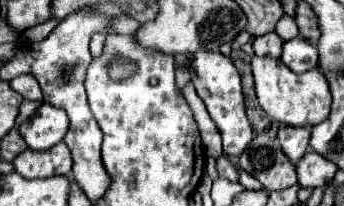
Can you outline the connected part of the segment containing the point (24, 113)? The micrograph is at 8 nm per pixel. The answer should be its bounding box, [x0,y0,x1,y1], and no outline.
[17,100,43,124]

